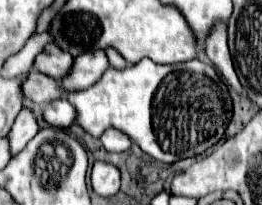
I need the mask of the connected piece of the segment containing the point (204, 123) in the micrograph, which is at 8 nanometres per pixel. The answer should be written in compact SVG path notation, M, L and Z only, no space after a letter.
M145 58L125 70L107 68L99 82L71 92L67 100L75 106L75 124L91 136L99 138L107 128L121 130L145 154L167 164L197 156L217 144L231 120L229 90L217 70L201 60L161 66Z

